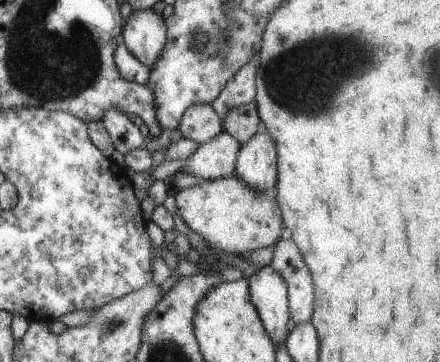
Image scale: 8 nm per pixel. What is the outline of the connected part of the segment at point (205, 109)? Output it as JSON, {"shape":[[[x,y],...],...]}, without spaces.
{"shape":[[[212,103],[191,105],[185,109],[180,121],[180,132],[183,137],[198,144],[208,142],[223,131],[224,121],[215,113]]]}

